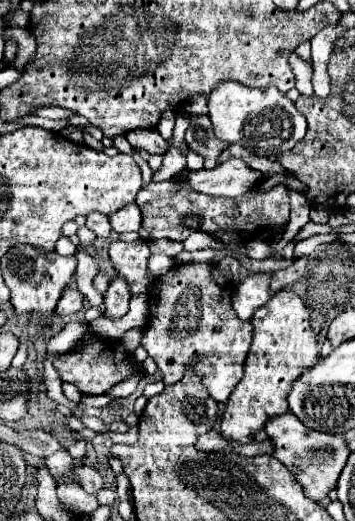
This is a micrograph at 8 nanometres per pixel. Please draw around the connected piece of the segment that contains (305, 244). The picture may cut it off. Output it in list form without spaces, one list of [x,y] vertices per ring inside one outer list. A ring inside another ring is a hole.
[[[330,232],[328,234],[317,234],[307,239],[298,241],[295,243],[294,258],[301,256],[309,256],[317,246],[325,243],[331,243],[333,240],[337,240],[337,232]]]

